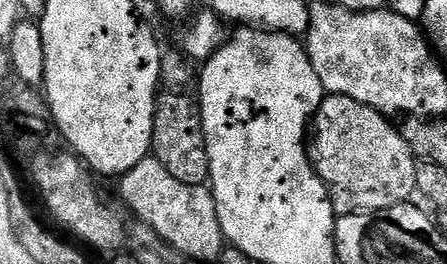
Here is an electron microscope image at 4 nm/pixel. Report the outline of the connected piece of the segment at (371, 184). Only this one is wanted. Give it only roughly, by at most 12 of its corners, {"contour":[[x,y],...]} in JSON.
{"contour":[[324,95],[307,155],[336,217],[416,195],[398,127]]}

